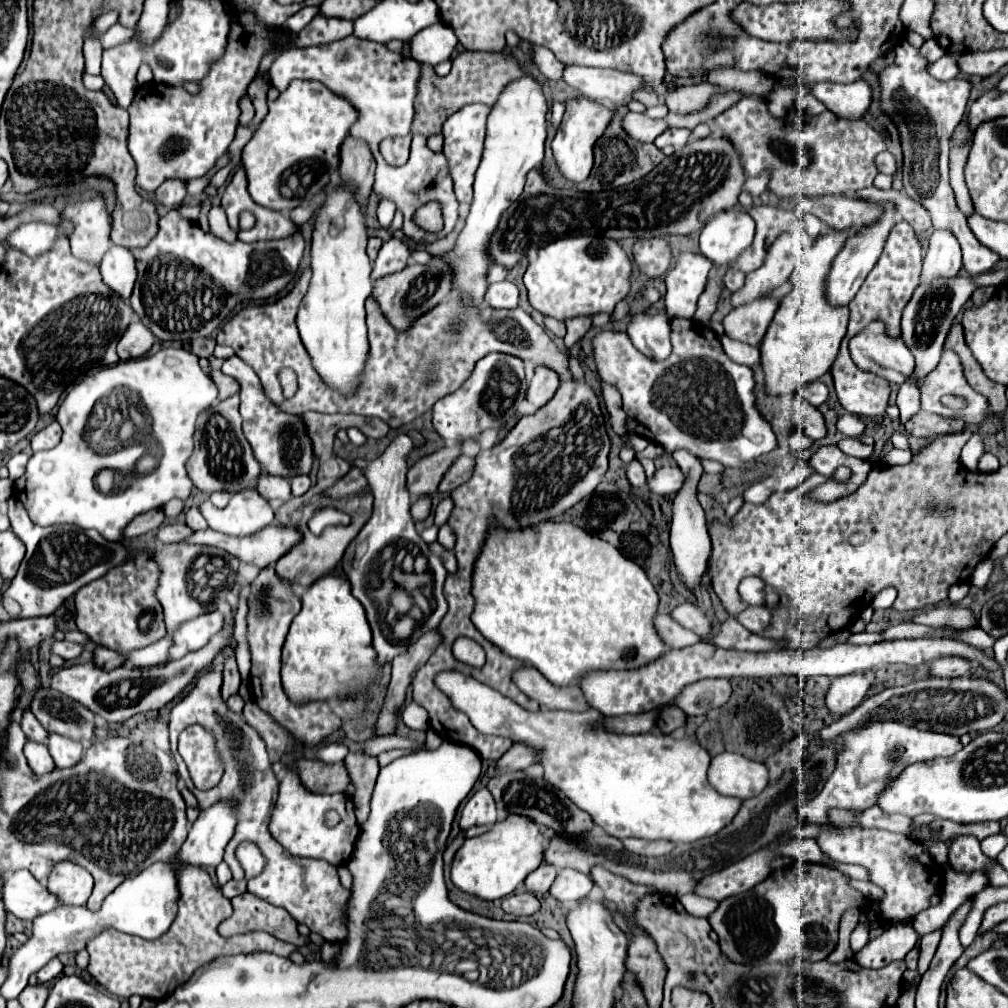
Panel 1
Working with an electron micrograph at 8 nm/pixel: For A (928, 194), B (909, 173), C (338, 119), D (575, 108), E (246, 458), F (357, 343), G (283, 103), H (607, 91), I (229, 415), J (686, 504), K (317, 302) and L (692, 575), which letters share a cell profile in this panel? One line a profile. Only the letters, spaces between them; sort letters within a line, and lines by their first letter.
A B
C G
D
E I
F K
H
J L

